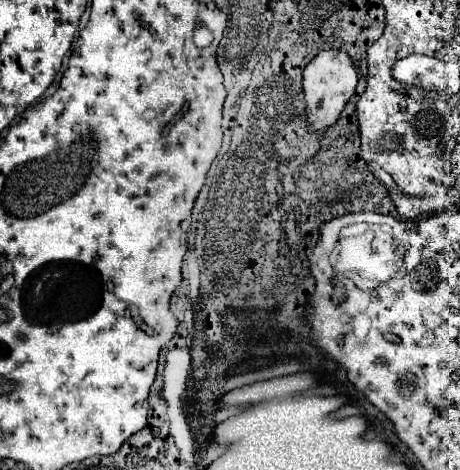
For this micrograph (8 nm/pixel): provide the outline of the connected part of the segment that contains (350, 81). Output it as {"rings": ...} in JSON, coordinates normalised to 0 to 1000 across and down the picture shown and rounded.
{"rings":[[[704,106],[696,111],[665,145],[657,166],[657,200],[665,217],[665,260],[683,281],[709,277],[730,264],[739,251],[752,217],[765,209],[770,187],[778,179],[778,157],[765,140],[765,128],[757,115],[739,106]]]}

